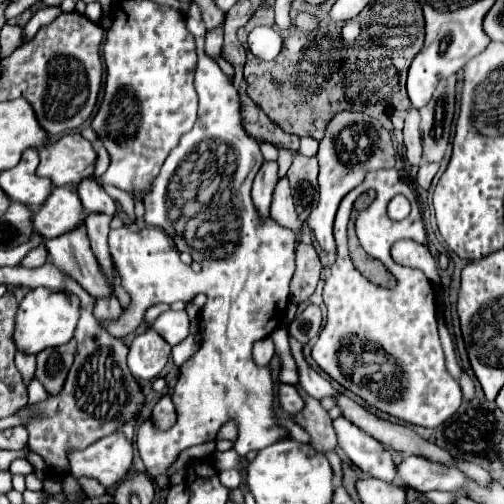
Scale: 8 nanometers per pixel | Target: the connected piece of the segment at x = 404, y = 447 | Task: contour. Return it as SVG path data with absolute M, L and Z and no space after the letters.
M338 394L336 400L338 400L338 406L344 410L344 418L360 426L364 432L374 436L384 446L390 446L402 454L424 454L426 458L432 458L434 462L444 462L444 464L454 466L446 450L440 450L436 444L420 438L412 428L404 424L394 424L390 420L384 420L368 412L366 408L356 404L352 398L348 398L346 394Z

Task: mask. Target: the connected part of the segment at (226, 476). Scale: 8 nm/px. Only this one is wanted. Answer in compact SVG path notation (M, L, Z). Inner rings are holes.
M224 470L224 472L218 472L218 474L220 474L220 482L224 482L226 488L230 488L230 490L238 488L240 474L236 470Z

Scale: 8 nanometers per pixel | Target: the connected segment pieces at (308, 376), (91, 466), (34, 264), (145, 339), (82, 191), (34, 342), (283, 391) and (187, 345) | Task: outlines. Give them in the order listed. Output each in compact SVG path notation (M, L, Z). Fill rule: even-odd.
M290 338L290 348L292 348L292 354L294 354L296 364L298 364L300 386L306 390L306 394L316 398L316 400L322 400L324 396L336 396L338 390L332 386L332 382L322 378L314 368L310 368L306 364L306 360L302 356L302 344L296 342L296 338Z
M124 432L110 434L84 450L68 452L68 462L76 478L96 478L104 488L116 486L132 468L132 442Z
M40 244L40 246L32 248L32 250L24 256L22 266L26 266L26 268L38 268L38 266L42 266L46 260L48 260L48 250L46 250L44 244Z
M154 330L138 334L128 352L128 368L138 380L154 380L160 376L160 370L170 356L170 346Z
M84 178L80 182L78 196L86 212L104 212L110 216L114 216L116 212L116 202L104 192L104 188L98 182L94 182L94 178Z
M30 290L16 312L16 324L12 334L16 350L24 354L38 354L46 348L56 348L70 342L78 322L78 314L80 302L74 294L68 294L66 290Z
M282 384L278 390L278 398L280 398L280 406L290 414L298 414L304 408L304 400L294 386Z
M190 334L184 342L172 346L172 360L174 360L174 364L180 368L180 366L194 354L194 350L196 350L196 340L194 340L194 336Z

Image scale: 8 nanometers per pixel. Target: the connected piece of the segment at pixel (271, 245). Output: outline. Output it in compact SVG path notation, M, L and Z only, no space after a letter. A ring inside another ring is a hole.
M194 2L190 4L186 26L194 34L196 48L198 48L198 70L196 70L196 82L194 82L198 98L200 98L198 120L196 120L194 128L190 132L186 132L180 138L178 146L170 152L170 156L166 158L166 162L162 166L162 172L158 174L156 182L152 182L152 190L148 192L148 198L144 198L144 206L146 206L144 220L150 224L150 228L144 228L138 232L130 232L128 228L118 228L118 230L110 230L110 236L108 236L110 254L122 276L122 286L126 288L126 292L132 298L132 304L128 306L128 310L122 312L122 318L118 318L114 322L102 322L102 326L112 336L124 338L126 334L134 332L142 324L144 312L152 304L158 304L158 302L172 304L176 300L190 300L200 292L204 292L208 296L208 302L200 314L202 346L200 346L198 354L192 356L180 368L182 376L178 378L178 384L172 394L172 402L176 408L176 424L168 430L158 430L154 426L152 418L146 418L138 428L138 440L136 440L138 450L140 450L140 456L152 478L158 474L166 474L168 466L178 458L178 454L182 450L196 446L196 444L212 442L216 438L218 430L228 420L234 420L238 426L238 440L236 440L238 454L262 450L288 436L288 430L278 426L276 414L272 412L272 408L274 408L272 368L270 365L258 366L252 360L252 344L256 340L266 338L274 328L278 328L282 324L282 318L284 318L284 312L288 306L288 298L290 298L288 284L294 274L294 242L296 242L296 238L292 238L292 234L288 234L288 230L284 230L282 226L276 226L272 222L272 218L268 222L260 222L260 218L256 214L256 208L250 198L250 186L252 186L252 180L254 180L258 168L264 162L264 156L260 152L260 144L254 138L248 138L246 130L240 126L240 100L236 98L238 96L236 88L228 82L228 78L224 76L220 66L212 58L208 58L204 52L206 34L204 34L202 10ZM192 194L210 194L210 206L208 204L204 206L204 202L200 204L198 196L192 196ZM178 202L188 204L182 208L182 212L186 212L182 216L190 216L192 224L196 226L194 244L178 244ZM176 248L180 252L192 254L194 260L202 264L202 270L197 273L190 266L186 266L180 260Z

